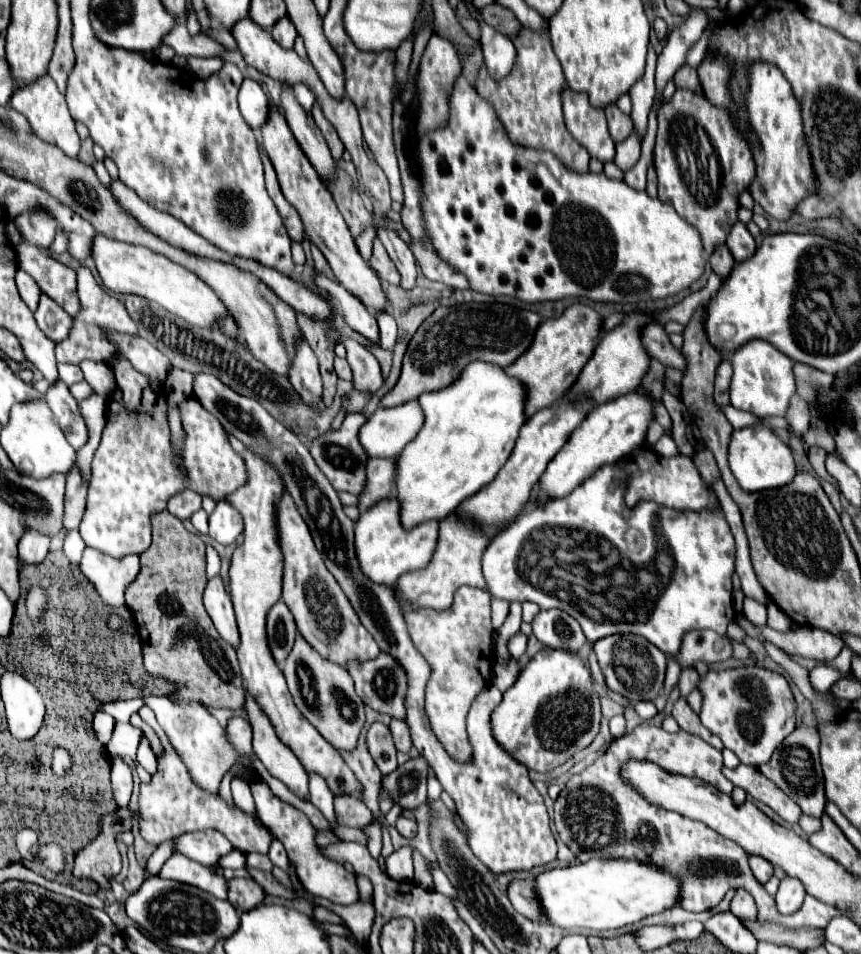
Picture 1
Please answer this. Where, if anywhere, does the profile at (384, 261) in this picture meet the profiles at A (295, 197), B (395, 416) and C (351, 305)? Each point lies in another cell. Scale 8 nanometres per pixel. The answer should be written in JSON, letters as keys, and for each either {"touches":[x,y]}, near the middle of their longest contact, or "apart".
{"A":{"touches":[374,271]},"B":"apart","C":"apart"}

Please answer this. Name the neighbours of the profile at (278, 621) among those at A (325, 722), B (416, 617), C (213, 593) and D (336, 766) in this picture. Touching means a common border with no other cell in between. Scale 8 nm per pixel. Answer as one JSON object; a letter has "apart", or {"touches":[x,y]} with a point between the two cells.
{"A":{"touches":[291,649]},"B":"apart","C":"apart","D":{"touches":[266,635]}}

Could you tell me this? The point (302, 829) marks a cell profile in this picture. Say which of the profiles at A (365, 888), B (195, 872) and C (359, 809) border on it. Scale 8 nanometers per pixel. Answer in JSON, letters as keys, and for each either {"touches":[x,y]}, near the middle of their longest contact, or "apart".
{"A":{"touches":[357,886]},"B":"apart","C":"apart"}

